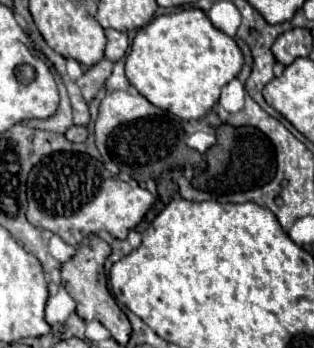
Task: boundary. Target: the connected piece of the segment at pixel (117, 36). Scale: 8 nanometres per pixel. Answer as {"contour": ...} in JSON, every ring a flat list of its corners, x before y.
{"contour":[[108,28,106,38,108,38,108,42,106,42,106,48,104,48,104,58,110,60,110,62,120,60,126,54,126,48,128,48,128,36,124,32]]}

